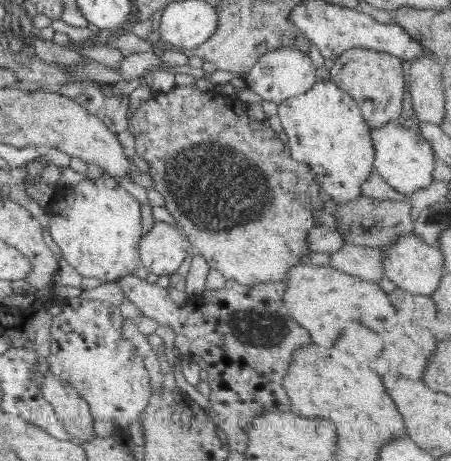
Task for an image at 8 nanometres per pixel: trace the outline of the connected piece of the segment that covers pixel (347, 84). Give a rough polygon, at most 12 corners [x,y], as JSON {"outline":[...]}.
{"outline":[[357,47],[330,76],[357,101],[367,124],[397,121],[402,59]]}

